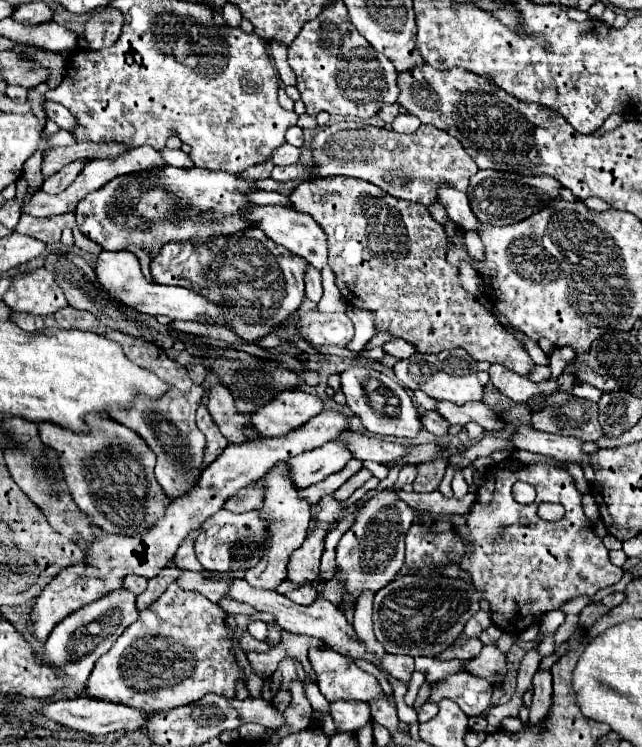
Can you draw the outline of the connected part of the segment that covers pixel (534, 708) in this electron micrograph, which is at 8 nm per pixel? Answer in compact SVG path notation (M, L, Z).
M538 669L534 675L534 699L530 705L530 723L542 723L552 703L552 675L550 669Z

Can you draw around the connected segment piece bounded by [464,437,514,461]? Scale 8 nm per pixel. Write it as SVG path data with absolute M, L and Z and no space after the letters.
M482 437L482 441L470 445L466 451L464 451L464 457L468 457L470 461L478 459L478 457L484 457L484 455L492 455L494 451L498 449L510 449L514 451L514 445L510 439L498 439L498 437Z

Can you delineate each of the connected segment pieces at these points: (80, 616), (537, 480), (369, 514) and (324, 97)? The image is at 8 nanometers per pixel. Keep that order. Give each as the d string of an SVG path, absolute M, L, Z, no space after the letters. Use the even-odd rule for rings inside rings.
M116 589L104 597L100 597L94 603L88 603L80 607L78 611L66 615L50 633L46 641L46 661L54 667L60 667L64 677L72 681L74 687L82 689L86 685L86 679L92 673L92 667L96 659L110 651L114 641L126 631L128 625L132 625L138 617L136 609L136 595L128 589Z
M514 460L494 465L492 471L484 473L484 485L478 489L476 503L470 509L470 519L468 519L468 529L470 537L466 537L466 543L474 543L474 553L464 555L460 559L460 567L466 569L472 575L472 583L478 591L482 591L482 599L490 603L490 619L494 625L506 633L516 635L522 633L528 627L538 625L542 615L548 611L560 609L564 603L568 603L574 597L588 595L592 597L596 591L614 585L622 579L624 571L620 567L614 567L608 561L608 549L604 543L596 537L596 533L590 529L590 523L582 511L582 493L576 489L574 477L566 469L557 469L556 465L548 463L521 464ZM516 481L528 481L534 485L538 499L532 505L520 505L512 497L512 485ZM544 501L554 501L564 505L566 515L560 521L544 521L536 515L536 509ZM520 515L526 515L530 519L528 527L518 525Z
M380 491L376 497L364 503L356 523L336 547L336 579L352 603L344 603L342 611L356 605L364 591L380 591L396 579L404 565L404 537L412 525L414 511L396 495L396 491Z
M332 3L320 17L304 25L300 35L288 47L288 63L296 75L296 87L308 115L326 111L340 117L376 117L384 105L396 103L398 85L392 63L378 55L372 45L350 23L344 3Z

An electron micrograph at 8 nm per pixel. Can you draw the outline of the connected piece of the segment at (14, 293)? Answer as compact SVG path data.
M44 267L32 269L14 279L4 293L4 303L14 311L34 315L50 315L68 305L64 293L60 293L58 285L52 281L52 273Z

